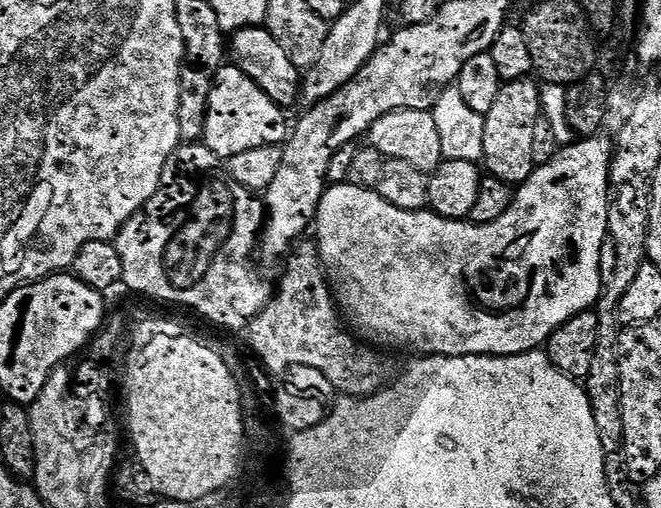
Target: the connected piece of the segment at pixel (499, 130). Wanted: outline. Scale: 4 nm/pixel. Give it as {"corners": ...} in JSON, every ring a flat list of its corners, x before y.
{"corners":[[531,79,514,80,503,85,504,100,496,105,496,112,492,113,492,120,484,116,485,130,488,131,488,156,482,160,483,167,486,168,492,164,500,172,496,177,503,180,509,186,519,186,525,180,531,178,532,173,536,171,537,164,534,162,534,113,524,108,528,104,528,96,536,92,536,88,530,82]]}

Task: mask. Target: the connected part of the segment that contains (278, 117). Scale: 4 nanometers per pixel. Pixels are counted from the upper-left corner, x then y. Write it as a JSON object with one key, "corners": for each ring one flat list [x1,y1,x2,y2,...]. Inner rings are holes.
{"corners":[[226,71,219,73,209,94,203,145,206,144,214,155,221,158,242,154,242,150,254,150,254,146,279,145,290,131,288,126,284,126,281,105,263,87,247,84,242,73]]}

